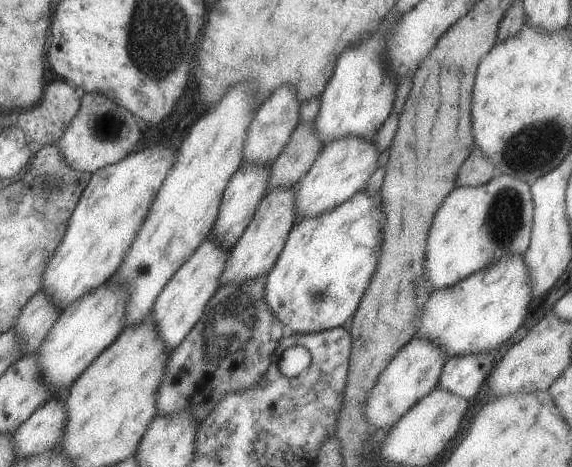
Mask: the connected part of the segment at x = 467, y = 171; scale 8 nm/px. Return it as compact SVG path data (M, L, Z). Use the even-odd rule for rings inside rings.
M481 149L475 151L477 155L469 155L463 167L457 173L456 187L479 187L491 181L498 174L495 165L489 157L485 157Z

